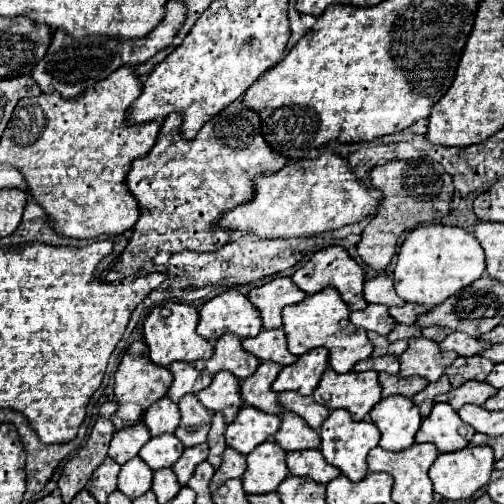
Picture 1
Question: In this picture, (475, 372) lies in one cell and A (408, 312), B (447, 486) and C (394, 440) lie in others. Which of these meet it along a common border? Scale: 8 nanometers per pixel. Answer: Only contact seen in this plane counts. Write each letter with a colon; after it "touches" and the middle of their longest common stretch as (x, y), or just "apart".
A: apart
B: apart
C: apart

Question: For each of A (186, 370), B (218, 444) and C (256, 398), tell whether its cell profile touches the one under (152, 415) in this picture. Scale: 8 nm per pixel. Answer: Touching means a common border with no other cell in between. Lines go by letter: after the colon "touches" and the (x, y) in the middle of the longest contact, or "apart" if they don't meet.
A: touches (171, 399)
B: apart
C: apart

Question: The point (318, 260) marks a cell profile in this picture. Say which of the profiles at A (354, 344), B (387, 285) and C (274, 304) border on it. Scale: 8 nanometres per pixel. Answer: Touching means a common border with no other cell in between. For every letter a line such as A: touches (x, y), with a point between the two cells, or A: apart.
A: touches (337, 291)
B: touches (363, 292)
C: touches (298, 286)

